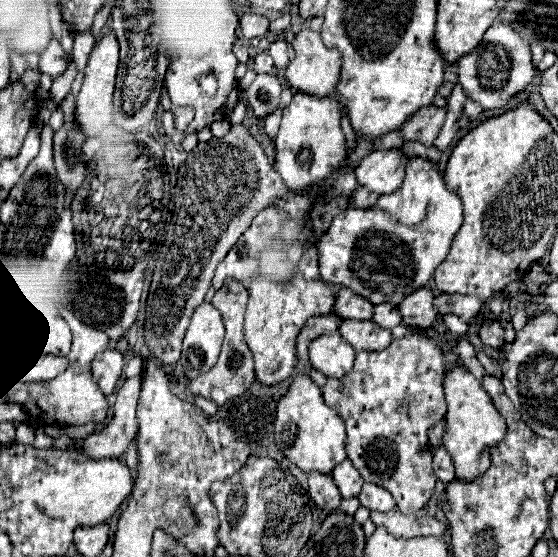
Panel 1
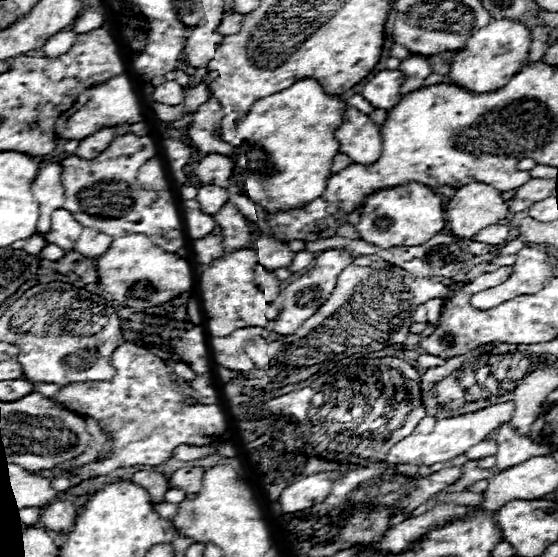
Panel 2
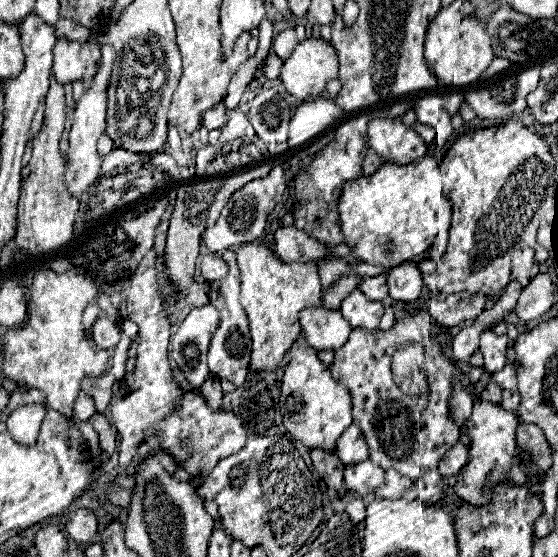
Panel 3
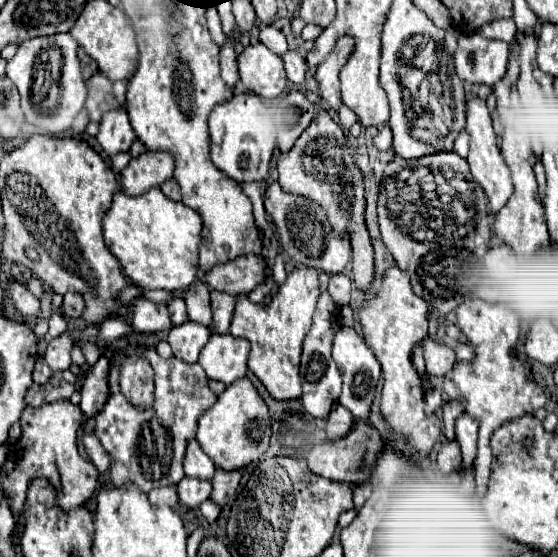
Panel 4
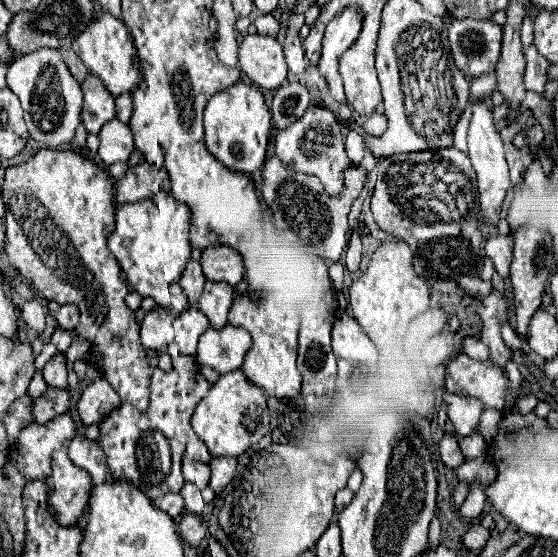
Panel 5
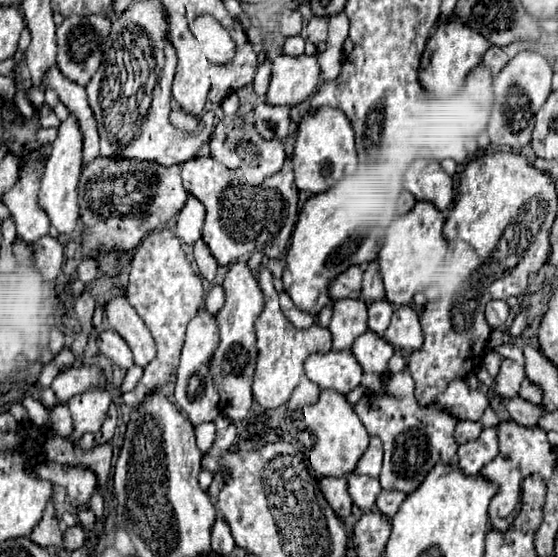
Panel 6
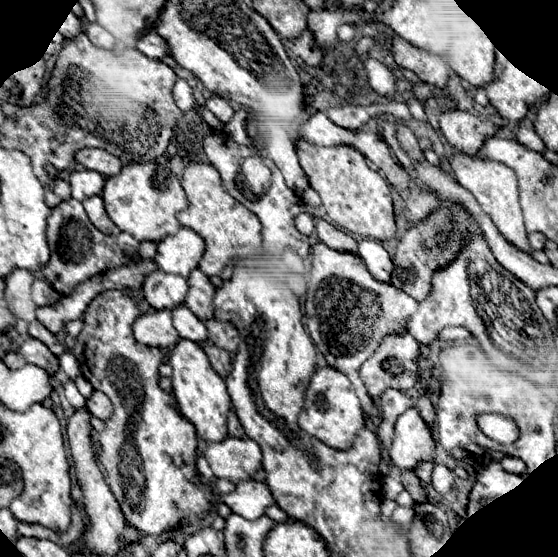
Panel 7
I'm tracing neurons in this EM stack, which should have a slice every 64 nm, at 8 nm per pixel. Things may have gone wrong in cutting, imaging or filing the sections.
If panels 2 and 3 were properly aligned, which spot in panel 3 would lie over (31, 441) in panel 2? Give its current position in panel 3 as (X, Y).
(162, 541)

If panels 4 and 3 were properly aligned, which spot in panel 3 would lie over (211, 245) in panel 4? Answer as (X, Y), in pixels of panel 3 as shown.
(340, 218)

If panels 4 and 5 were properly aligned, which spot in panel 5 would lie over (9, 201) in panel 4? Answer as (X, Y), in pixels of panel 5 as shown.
(11, 212)

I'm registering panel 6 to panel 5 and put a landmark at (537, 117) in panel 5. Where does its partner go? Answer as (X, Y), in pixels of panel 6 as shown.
(16, 118)

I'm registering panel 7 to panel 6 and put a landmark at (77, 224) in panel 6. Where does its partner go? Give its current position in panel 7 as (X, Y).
(458, 182)

